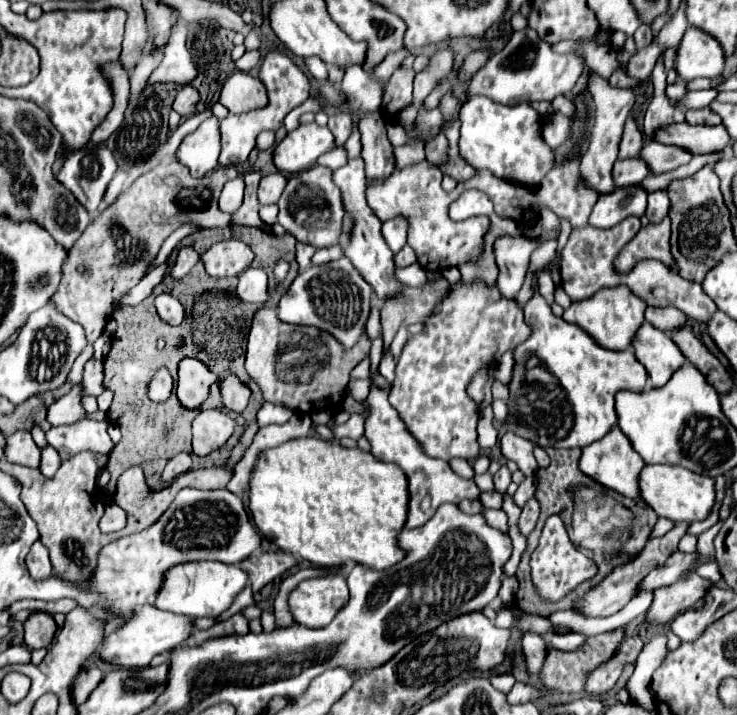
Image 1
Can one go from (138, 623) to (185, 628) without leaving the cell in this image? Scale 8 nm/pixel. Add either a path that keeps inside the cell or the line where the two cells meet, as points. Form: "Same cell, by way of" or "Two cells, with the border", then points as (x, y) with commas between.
Same cell, by way of (161, 629)

